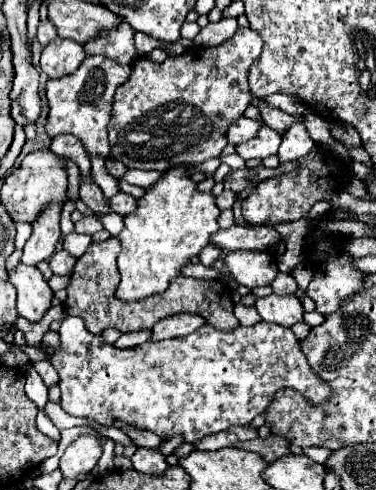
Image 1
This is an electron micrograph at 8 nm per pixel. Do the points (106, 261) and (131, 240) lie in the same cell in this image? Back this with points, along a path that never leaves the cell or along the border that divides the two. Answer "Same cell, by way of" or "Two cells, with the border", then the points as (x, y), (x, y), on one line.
Two cells, with the border (118, 237), (122, 245), (122, 251), (117, 261), (119, 284), (115, 289), (116, 298), (119, 301), (140, 301), (149, 297)

